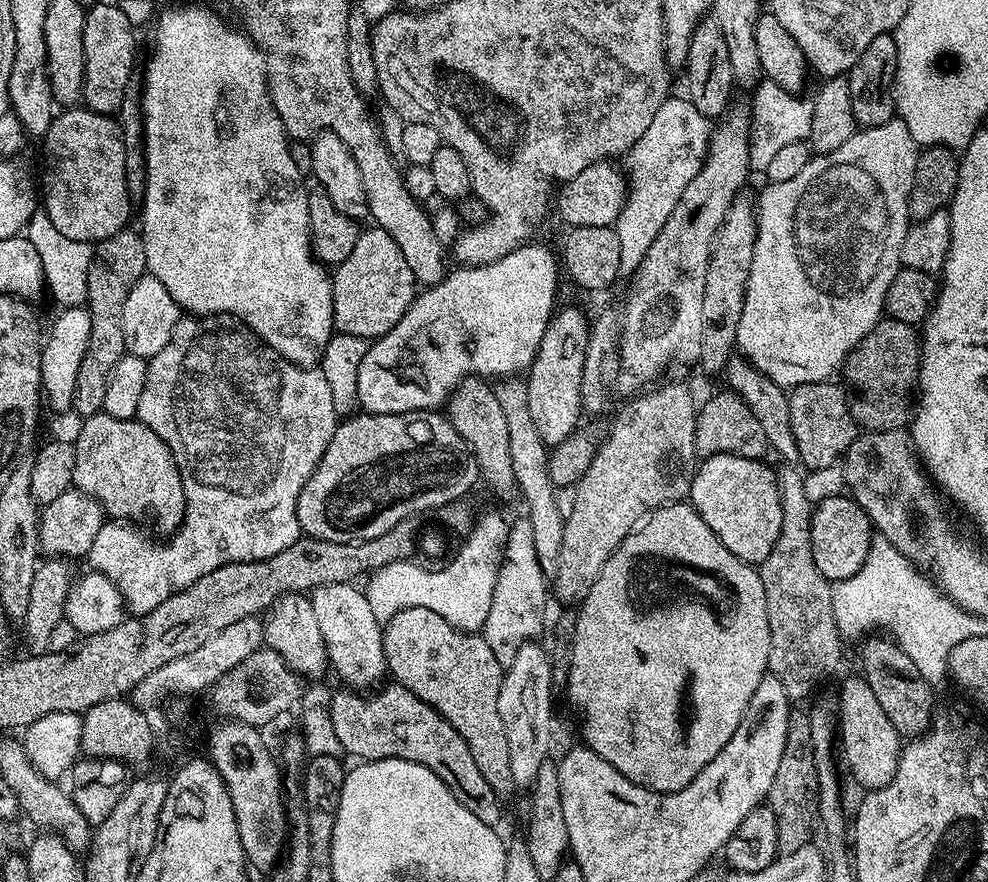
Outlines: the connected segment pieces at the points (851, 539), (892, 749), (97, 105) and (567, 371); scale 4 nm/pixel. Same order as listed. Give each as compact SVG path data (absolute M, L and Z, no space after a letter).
M841 494L818 502L813 507L810 522L814 566L818 566L821 574L830 582L845 580L858 574L858 570L862 570L862 562L866 562L866 554L870 554L873 535L872 520L851 496Z
M863 675L848 676L840 684L838 706L838 748L844 751L848 772L864 790L886 786L894 778L902 751L902 737L890 726L890 718L882 711L874 690L864 681Z
M119 3L96 4L85 11L82 46L86 54L86 70L82 100L91 112L100 112L104 116L119 113L133 83L132 67L136 64L136 36L137 29L132 27L130 18L122 14Z
M562 308L553 315L552 321L546 326L546 334L542 334L536 357L526 372L530 414L534 417L538 438L542 438L545 446L560 444L581 427L582 366L586 362L590 320L576 308Z

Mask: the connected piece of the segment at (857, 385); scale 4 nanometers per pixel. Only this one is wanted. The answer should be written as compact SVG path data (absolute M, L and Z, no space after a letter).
M881 318L874 330L870 330L870 334L866 334L866 338L862 338L844 360L842 376L848 379L847 387L852 387L860 395L851 401L850 407L852 417L863 431L903 429L909 423L914 408L914 389L920 378L920 336L917 329L906 322Z

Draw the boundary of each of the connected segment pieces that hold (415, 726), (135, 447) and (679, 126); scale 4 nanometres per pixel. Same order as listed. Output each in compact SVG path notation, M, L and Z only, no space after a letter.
M395 682L385 683L368 695L356 690L343 691L333 694L332 704L327 705L327 710L334 734L345 753L357 756L355 759L360 762L386 758L418 762L426 766L426 770L434 770L434 774L446 782L450 794L454 794L454 798L458 798L474 818L493 826L499 825L501 797L490 790L470 755L470 746L466 746L462 734L458 734L442 714Z
M96 412L81 424L84 425L80 433L74 436L73 485L90 498L99 500L111 519L140 522L149 512L156 519L151 531L160 538L171 536L184 523L186 494L170 446L166 446L150 426L137 419L123 420Z
M672 94L662 102L662 106L658 106L658 114L654 114L654 122L650 122L646 134L642 134L642 138L638 138L638 142L634 142L627 152L628 197L624 199L614 225L621 253L618 258L621 277L631 278L636 275L654 238L658 238L666 218L670 218L670 210L678 206L682 190L686 190L694 174L702 170L713 131L709 117L695 115L688 99L680 97L679 100L676 94Z

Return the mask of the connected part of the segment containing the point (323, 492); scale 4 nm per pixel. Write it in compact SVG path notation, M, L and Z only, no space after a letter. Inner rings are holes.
M421 410L418 412L395 412L394 414L378 414L377 412L364 412L363 414L353 414L347 418L341 419L336 425L334 438L330 438L330 446L326 446L326 454L318 462L314 474L302 486L296 513L300 523L300 531L305 537L322 539L326 542L350 543L352 541L368 540L377 538L380 532L388 531L396 523L401 522L410 514L431 513L430 510L439 510L444 504L455 504L472 488L472 483L477 483L478 469L476 460L472 452L468 449L468 443L454 430L454 426L448 421L447 415L441 414L436 410ZM368 520L374 528L368 528Z

